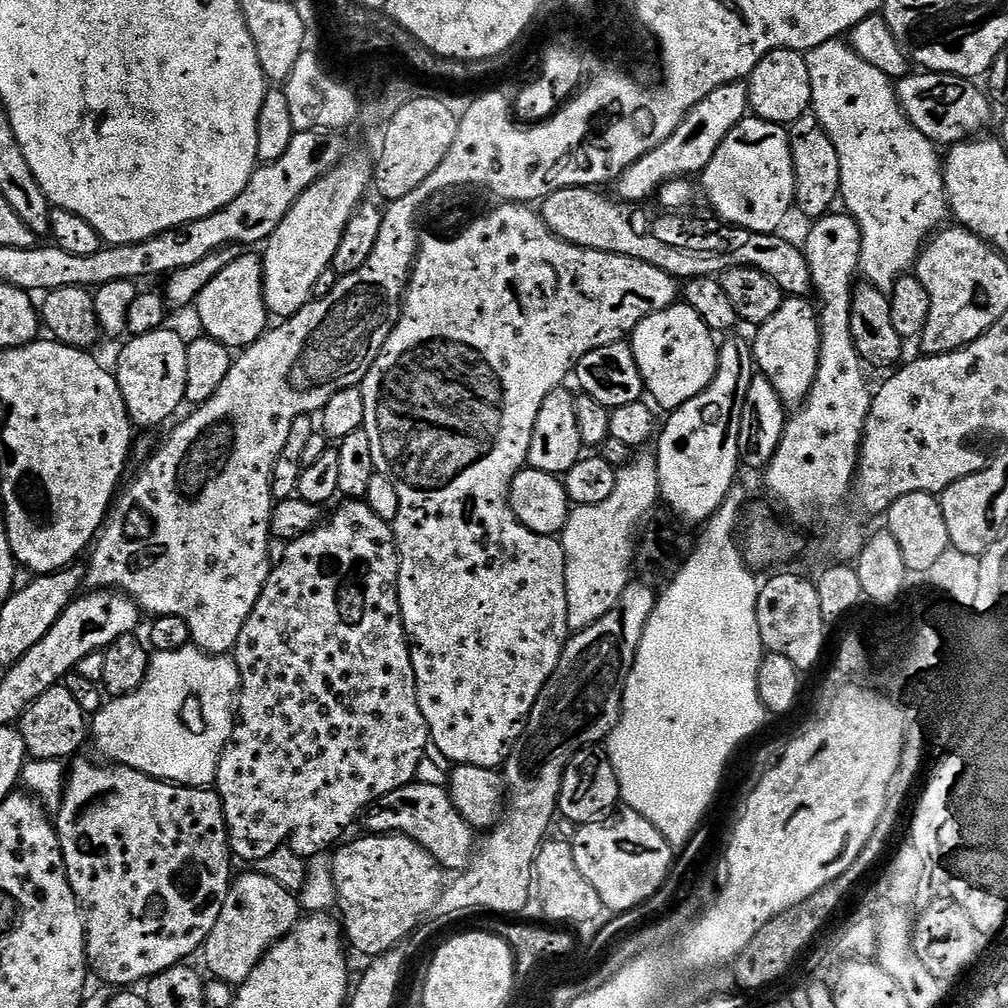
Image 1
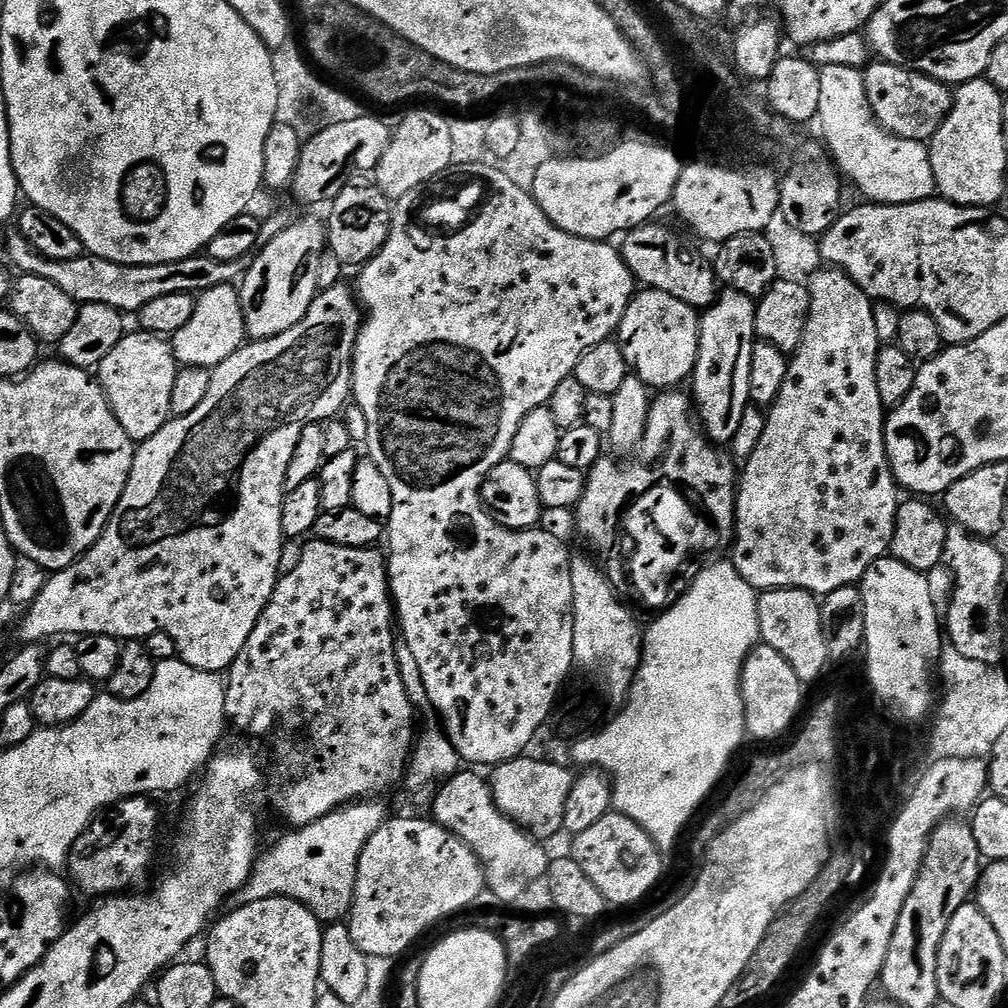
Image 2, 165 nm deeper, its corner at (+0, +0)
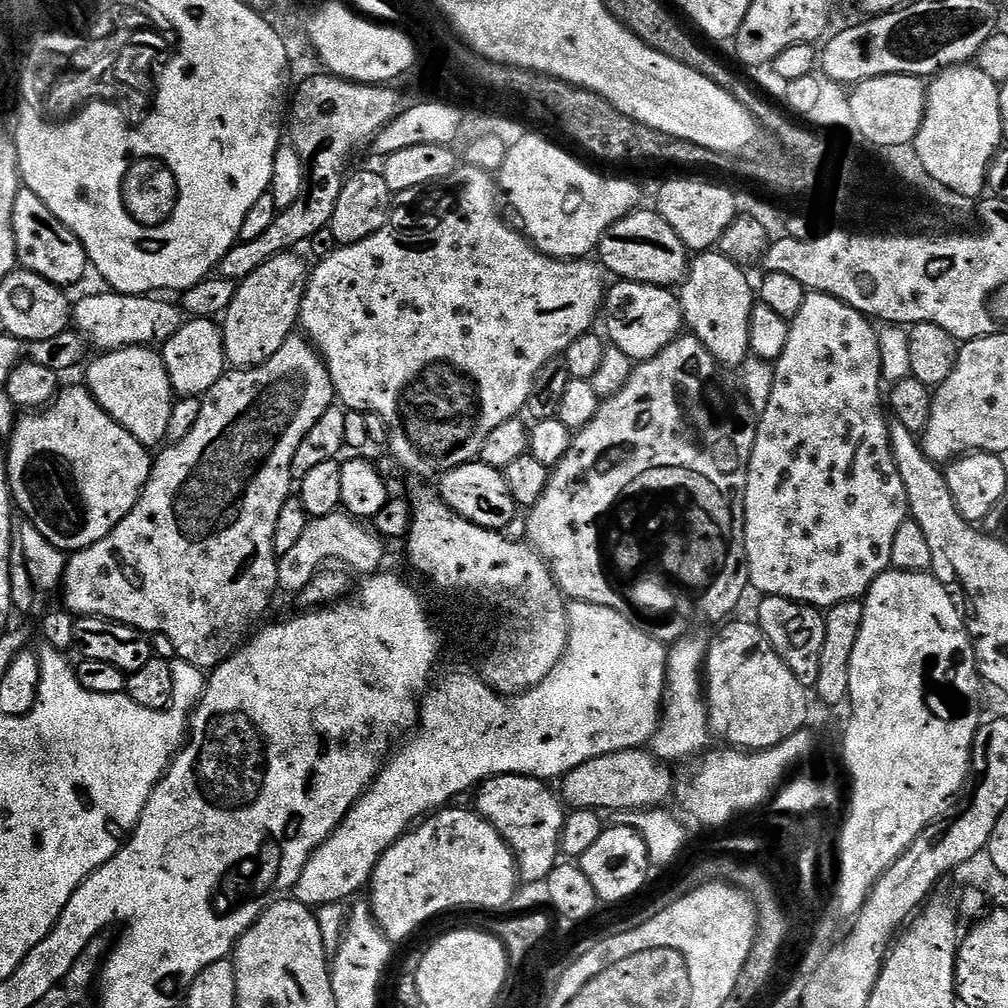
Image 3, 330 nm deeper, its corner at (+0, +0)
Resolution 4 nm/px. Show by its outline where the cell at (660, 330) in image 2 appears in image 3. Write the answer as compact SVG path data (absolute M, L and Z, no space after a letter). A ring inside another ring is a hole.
M620 280L616 285L609 287L606 292L606 316L608 312L609 341L616 343L616 348L624 356L629 356L632 362L649 360L659 354L671 340L681 335L685 327L684 312L680 308L680 297L675 291L659 288L653 284L639 284L633 280Z

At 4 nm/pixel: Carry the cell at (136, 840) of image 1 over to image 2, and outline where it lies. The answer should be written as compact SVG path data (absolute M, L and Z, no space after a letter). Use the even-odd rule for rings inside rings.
M129 796L128 799L120 801L118 805L118 811L120 811L120 840L88 840L89 838L81 838L76 841L76 845L72 848L72 854L68 857L68 863L66 865L67 871L72 871L71 879L74 881L76 879L76 884L84 892L89 892L90 895L96 896L92 898L107 898L113 894L124 894L129 890L135 889L132 888L140 879L144 876L144 871L152 864L152 859L156 856L156 827L160 824L160 812L158 809L152 805L153 801L146 796Z

